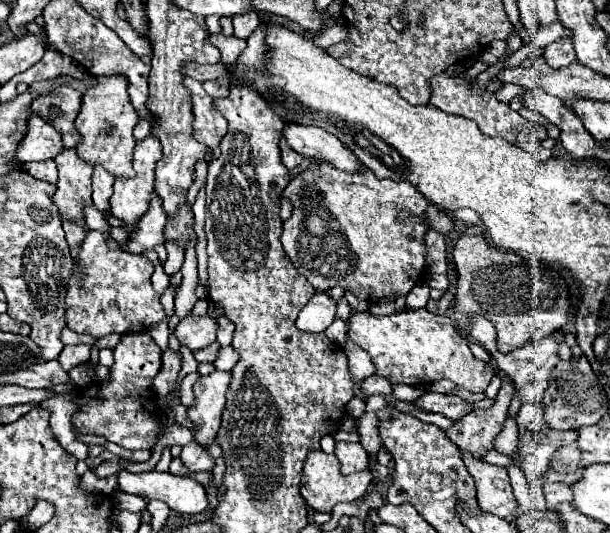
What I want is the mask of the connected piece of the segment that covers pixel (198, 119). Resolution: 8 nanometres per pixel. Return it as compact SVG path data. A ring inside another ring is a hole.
M185 77L185 87L191 91L191 111L193 111L193 131L197 141L203 145L217 149L221 137L227 133L227 121L221 113L211 107L213 97L209 97L201 83Z

